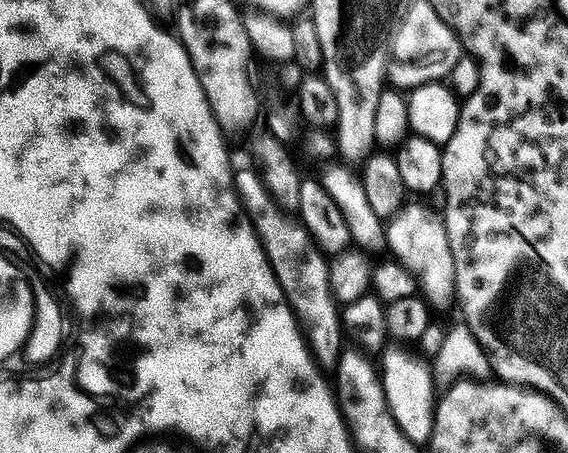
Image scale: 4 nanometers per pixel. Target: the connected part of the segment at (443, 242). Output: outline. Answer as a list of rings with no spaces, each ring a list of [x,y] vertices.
[[[405,204],[400,207],[400,210],[397,214],[393,214],[390,221],[387,223],[386,226],[386,246],[387,249],[390,251],[392,249],[391,257],[395,259],[396,262],[400,263],[400,265],[404,266],[405,269],[409,271],[409,273],[415,279],[415,285],[418,287],[419,293],[422,295],[425,302],[428,303],[429,307],[433,311],[436,310],[448,310],[451,308],[453,309],[454,303],[457,301],[456,297],[456,277],[454,276],[454,256],[450,252],[450,240],[446,236],[446,228],[444,227],[444,219],[441,217],[439,213],[436,214],[434,211],[431,210],[428,206],[411,206],[411,204]]]

